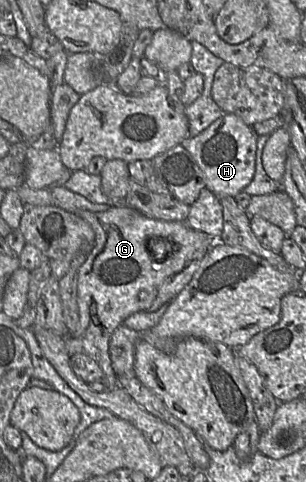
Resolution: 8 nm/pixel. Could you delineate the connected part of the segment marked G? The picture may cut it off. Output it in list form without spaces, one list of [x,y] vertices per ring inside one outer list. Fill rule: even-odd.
[[[128,206],[110,207],[99,213],[89,210],[74,213],[92,227],[95,245],[78,271],[79,326],[73,335],[65,337],[65,348],[70,357],[85,354],[94,359],[107,381],[107,391],[113,391],[119,387],[109,353],[109,341],[114,330],[130,315],[147,311],[162,283],[180,272],[187,262],[203,259],[215,239],[191,228],[186,221],[152,219]],[[154,237],[166,239],[173,245],[172,252],[163,260],[154,259],[148,250],[149,240]]]

